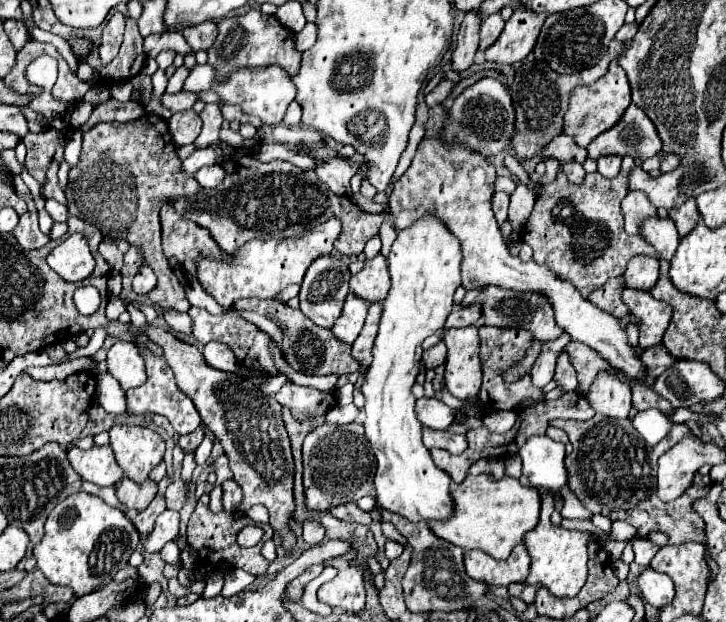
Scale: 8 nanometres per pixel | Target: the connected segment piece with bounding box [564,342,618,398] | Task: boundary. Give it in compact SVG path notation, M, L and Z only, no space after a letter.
M570 342L564 352L568 352L570 356L570 362L578 374L578 396L586 398L594 378L598 376L598 372L610 372L610 374L616 374L618 372L604 360L600 358L600 354L596 350L590 350L586 344L580 344L580 342Z

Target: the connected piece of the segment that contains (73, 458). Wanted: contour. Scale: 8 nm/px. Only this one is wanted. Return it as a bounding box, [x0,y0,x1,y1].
[68,446,124,486]

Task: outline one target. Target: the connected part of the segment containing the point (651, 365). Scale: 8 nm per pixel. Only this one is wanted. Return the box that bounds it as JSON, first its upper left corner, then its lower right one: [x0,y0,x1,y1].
[640,344,676,376]

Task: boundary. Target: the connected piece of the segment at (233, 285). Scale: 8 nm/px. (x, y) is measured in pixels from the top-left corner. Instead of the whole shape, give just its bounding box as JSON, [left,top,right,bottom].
[196,218,342,310]

